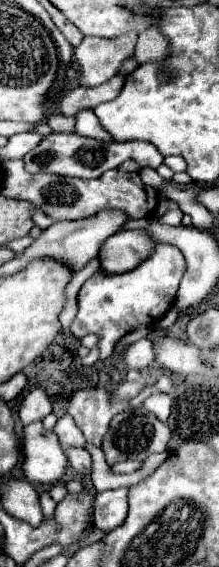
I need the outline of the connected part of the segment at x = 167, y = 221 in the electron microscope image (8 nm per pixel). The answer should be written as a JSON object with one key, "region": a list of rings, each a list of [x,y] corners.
{"region":[[[170,201],[170,211],[164,217],[160,217],[158,223],[162,223],[162,225],[174,225],[176,227],[176,225],[180,225],[180,219],[182,219],[182,211],[178,209],[176,203]]]}

